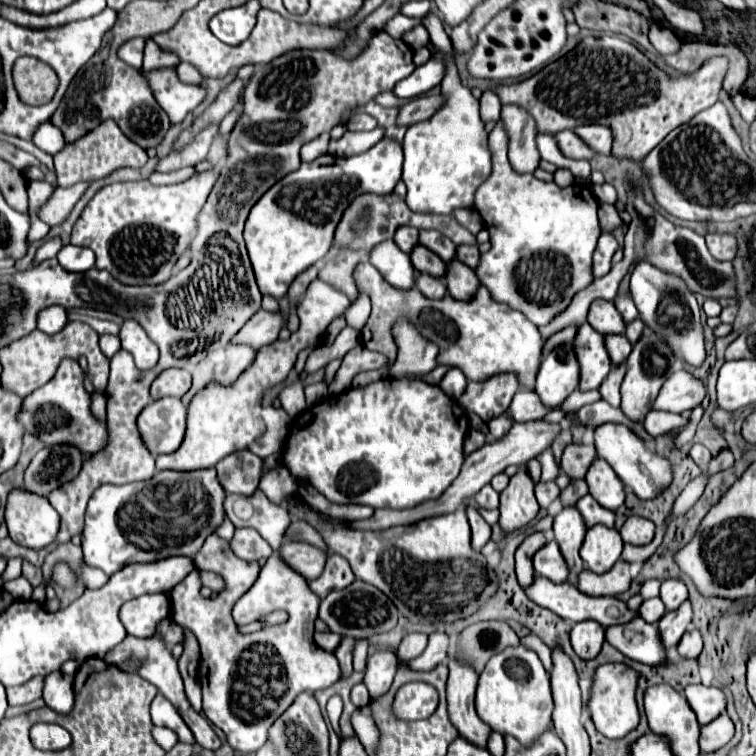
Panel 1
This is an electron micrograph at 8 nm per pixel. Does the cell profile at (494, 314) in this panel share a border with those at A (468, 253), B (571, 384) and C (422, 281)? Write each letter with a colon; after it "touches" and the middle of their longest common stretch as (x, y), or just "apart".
A: apart
B: touches (536, 375)
C: touches (428, 297)

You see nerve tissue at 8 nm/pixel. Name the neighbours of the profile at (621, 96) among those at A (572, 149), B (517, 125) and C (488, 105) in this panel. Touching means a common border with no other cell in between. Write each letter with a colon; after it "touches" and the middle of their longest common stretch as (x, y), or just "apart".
A: touches (562, 130)
B: touches (525, 110)
C: touches (496, 95)

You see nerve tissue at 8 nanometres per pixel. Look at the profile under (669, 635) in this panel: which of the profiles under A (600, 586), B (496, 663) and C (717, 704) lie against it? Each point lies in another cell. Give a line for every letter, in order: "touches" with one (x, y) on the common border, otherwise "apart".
A: apart
B: apart
C: apart

